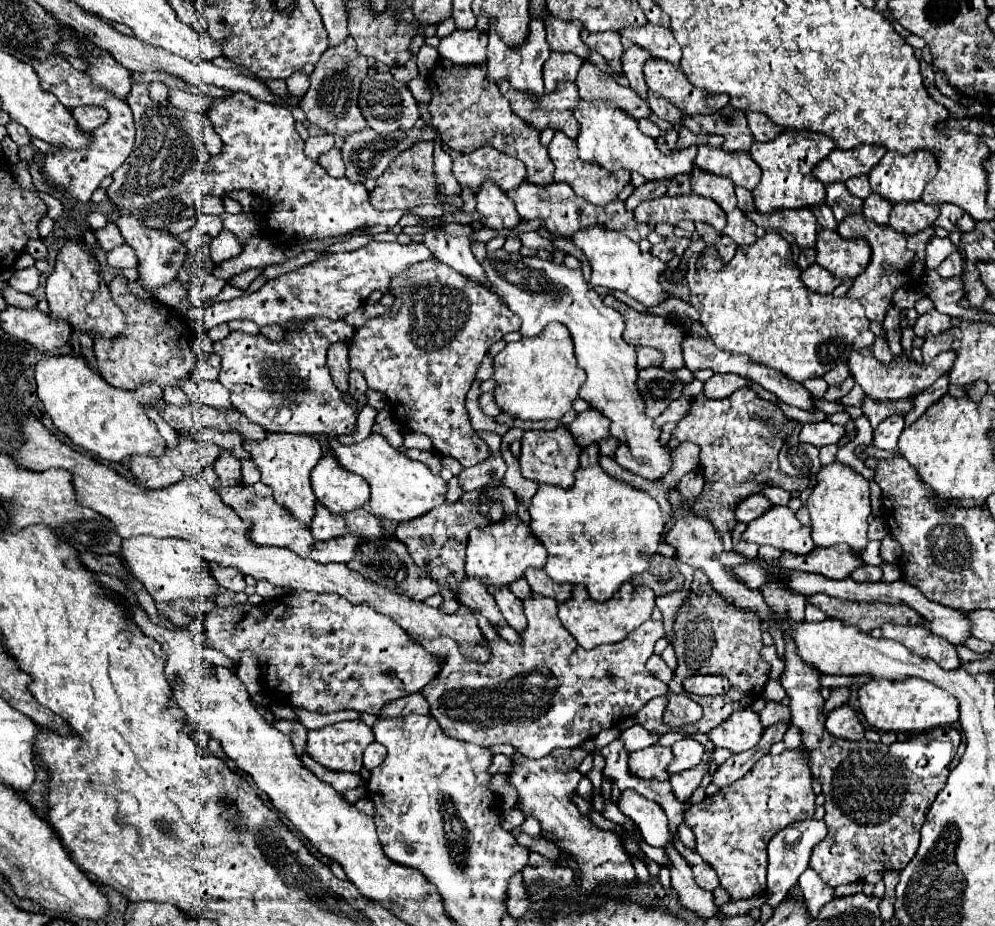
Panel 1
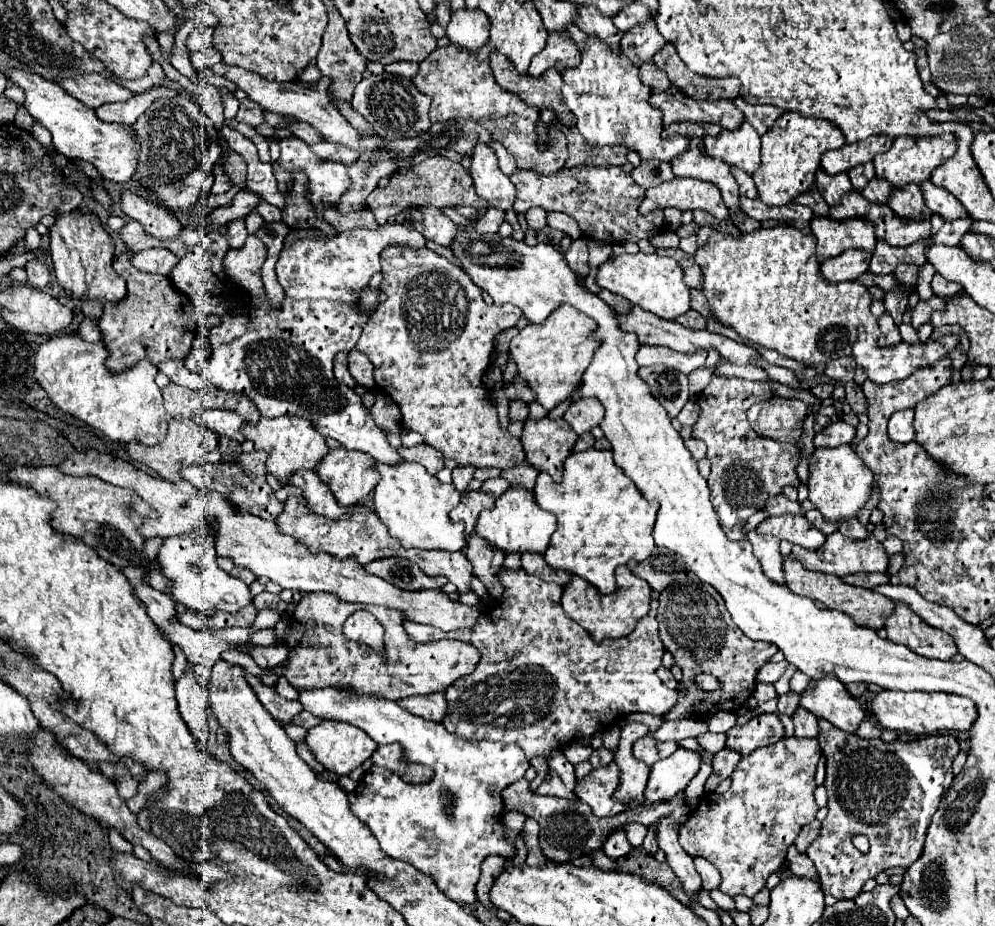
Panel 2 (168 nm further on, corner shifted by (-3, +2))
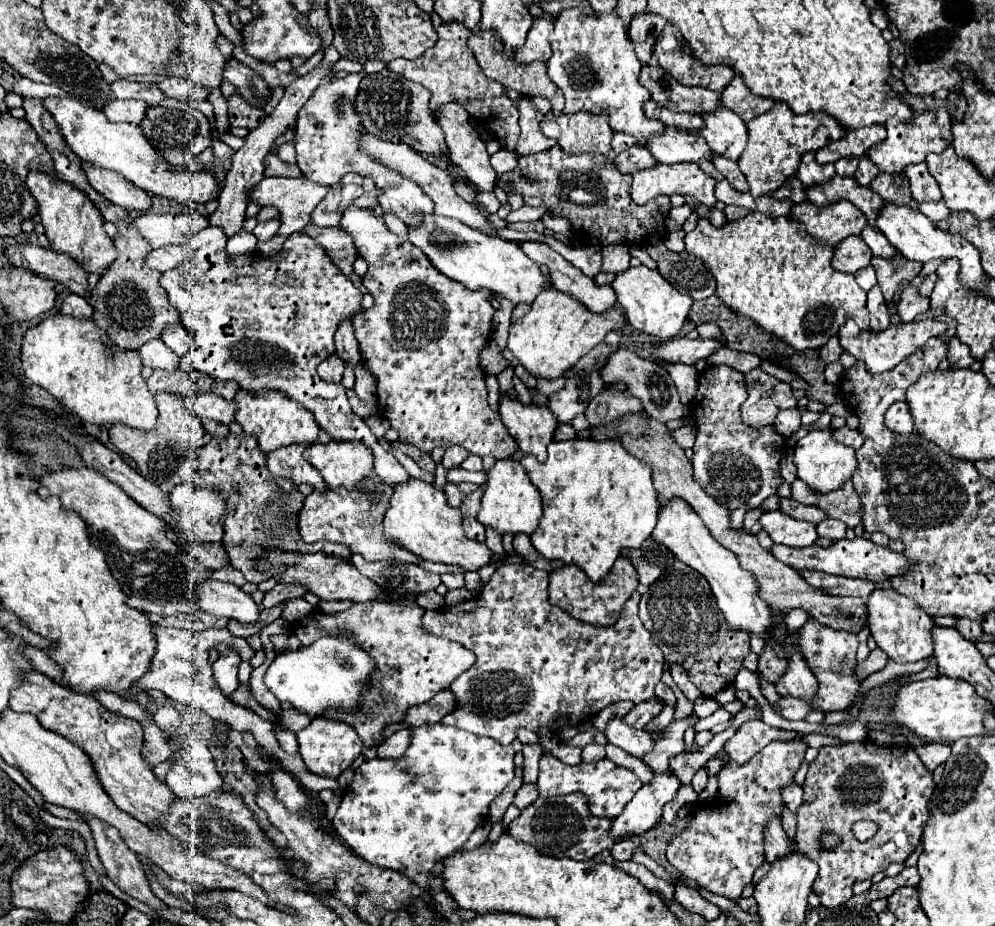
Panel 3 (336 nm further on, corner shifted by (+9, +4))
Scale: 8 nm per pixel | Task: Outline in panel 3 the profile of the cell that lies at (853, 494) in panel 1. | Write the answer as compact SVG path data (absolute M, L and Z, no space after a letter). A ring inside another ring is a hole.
M832 427L812 429L812 431L808 431L808 435L804 439L800 439L796 443L794 463L798 467L798 479L808 483L818 493L828 493L828 491L838 489L846 479L852 477L852 473L854 473L854 469L858 465L856 457L854 457L854 449L834 441L832 431L834 431Z

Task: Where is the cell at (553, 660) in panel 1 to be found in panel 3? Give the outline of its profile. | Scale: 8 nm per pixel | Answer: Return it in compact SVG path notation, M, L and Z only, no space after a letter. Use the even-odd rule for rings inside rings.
M518 563L498 565L490 583L476 599L424 613L422 623L428 633L458 641L476 655L476 665L450 685L450 691L458 699L458 707L442 719L442 725L454 725L474 735L486 735L502 745L510 745L516 739L518 727L530 731L548 727L550 731L560 731L562 727L574 727L580 721L594 717L616 701L648 701L654 697L654 687L662 677L664 657L638 617L638 601L640 595L634 591L614 625L590 625L570 617L560 607L550 605L546 571Z

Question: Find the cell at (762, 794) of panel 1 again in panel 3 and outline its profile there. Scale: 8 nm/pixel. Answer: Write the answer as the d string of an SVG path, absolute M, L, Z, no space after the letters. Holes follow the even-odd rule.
M794 739L790 743L774 741L766 745L758 755L754 755L748 763L738 765L734 761L728 761L728 765L718 773L720 783L720 797L730 797L732 801L722 807L702 805L696 809L696 813L690 817L690 825L670 843L668 847L668 861L688 879L694 879L700 887L710 889L716 895L722 895L726 899L738 901L742 895L742 889L752 881L754 871L764 861L764 825L772 817L780 817L784 809L784 801L780 797L780 789L794 781L794 773L798 771L804 753L808 745L802 739Z

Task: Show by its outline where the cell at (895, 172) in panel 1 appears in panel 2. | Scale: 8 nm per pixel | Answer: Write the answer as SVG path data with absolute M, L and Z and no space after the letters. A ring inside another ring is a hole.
M940 135L940 137L896 137L892 147L886 153L874 157L876 177L886 179L894 189L904 187L908 183L922 185L930 179L932 171L950 159L956 153L956 139L954 135Z

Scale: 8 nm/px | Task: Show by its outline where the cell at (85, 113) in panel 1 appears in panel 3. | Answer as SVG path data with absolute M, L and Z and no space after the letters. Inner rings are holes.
M112 101L106 105L104 113L110 121L128 121L128 123L142 123L142 119L146 117L146 101Z

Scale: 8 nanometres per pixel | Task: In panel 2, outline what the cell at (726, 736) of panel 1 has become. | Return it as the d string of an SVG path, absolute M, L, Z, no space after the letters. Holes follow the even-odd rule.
M762 713L752 717L744 725L734 725L726 731L726 747L750 755L758 747L766 747L778 743L784 735L784 727L776 713Z

